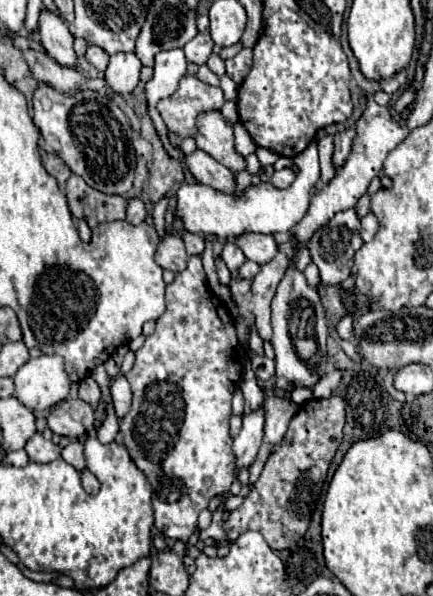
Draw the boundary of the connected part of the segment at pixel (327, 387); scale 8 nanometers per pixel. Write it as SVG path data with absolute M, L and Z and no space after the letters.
M331 370L331 372L327 372L317 384L315 384L315 388L313 388L313 396L315 398L329 398L331 394L333 394L333 390L335 390L335 386L339 384L339 380L341 380L341 370Z

